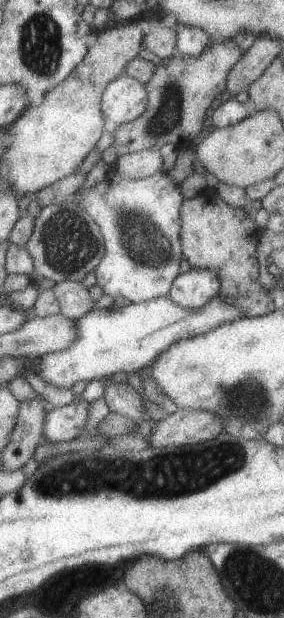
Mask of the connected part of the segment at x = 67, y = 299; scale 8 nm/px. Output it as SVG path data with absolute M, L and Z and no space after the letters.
M58 282L53 285L52 291L57 299L60 315L67 317L67 320L82 317L91 311L96 301L90 297L88 289L81 282Z

